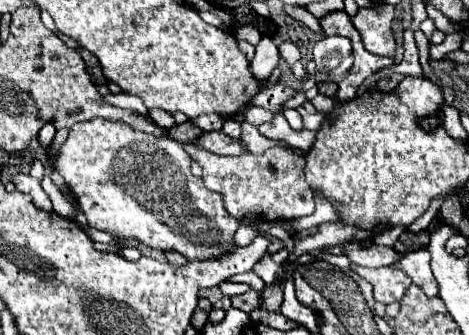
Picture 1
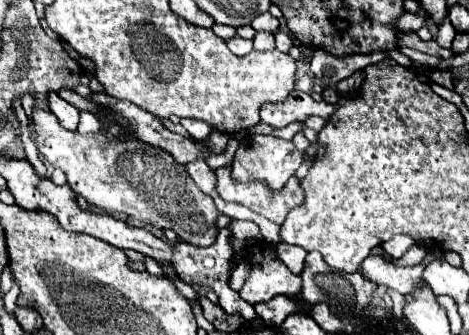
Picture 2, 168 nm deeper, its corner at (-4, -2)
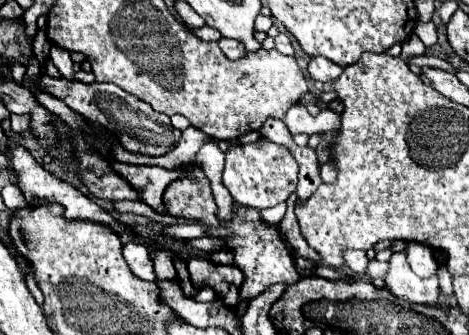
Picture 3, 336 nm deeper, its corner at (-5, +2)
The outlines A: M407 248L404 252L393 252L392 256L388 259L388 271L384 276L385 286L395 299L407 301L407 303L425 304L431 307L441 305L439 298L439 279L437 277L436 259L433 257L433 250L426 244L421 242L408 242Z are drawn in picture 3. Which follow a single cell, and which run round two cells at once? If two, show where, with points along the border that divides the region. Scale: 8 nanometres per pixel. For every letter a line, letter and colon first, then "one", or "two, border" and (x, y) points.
A: two, border (405, 251), (406, 262), (415, 273), (421, 277), (436, 275)

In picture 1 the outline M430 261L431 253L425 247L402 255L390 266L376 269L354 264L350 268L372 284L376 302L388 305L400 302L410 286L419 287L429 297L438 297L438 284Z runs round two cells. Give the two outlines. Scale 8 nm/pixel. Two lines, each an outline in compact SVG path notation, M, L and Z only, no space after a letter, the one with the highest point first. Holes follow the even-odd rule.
M428 247L414 250L402 255L402 258L391 264L395 270L402 270L412 286L419 287L429 297L438 297L438 284L431 271L431 253Z
M354 264L350 268L372 284L375 301L385 305L400 302L405 290L412 286L411 279L402 270L395 270L390 266L376 269Z

